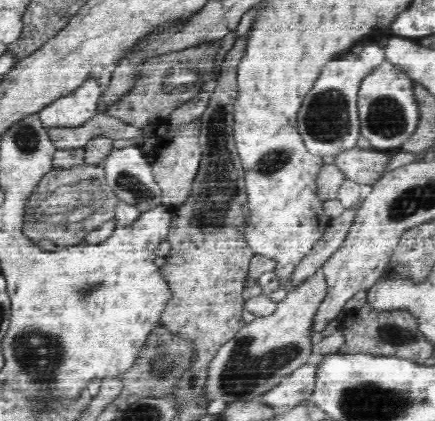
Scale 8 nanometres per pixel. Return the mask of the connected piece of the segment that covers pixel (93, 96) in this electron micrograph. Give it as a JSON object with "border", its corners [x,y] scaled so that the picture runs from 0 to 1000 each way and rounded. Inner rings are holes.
{"border":[[[207,173],[170,219],[129,233],[90,268],[97,302],[108,311],[131,302],[189,302],[216,278],[225,240],[241,209],[225,202],[225,183]]]}

